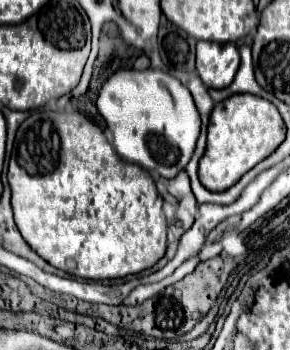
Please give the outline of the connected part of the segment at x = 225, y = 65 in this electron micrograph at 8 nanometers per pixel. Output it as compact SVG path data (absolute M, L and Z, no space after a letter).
M198 42L196 70L208 88L226 88L232 84L240 66L240 54L234 44Z

